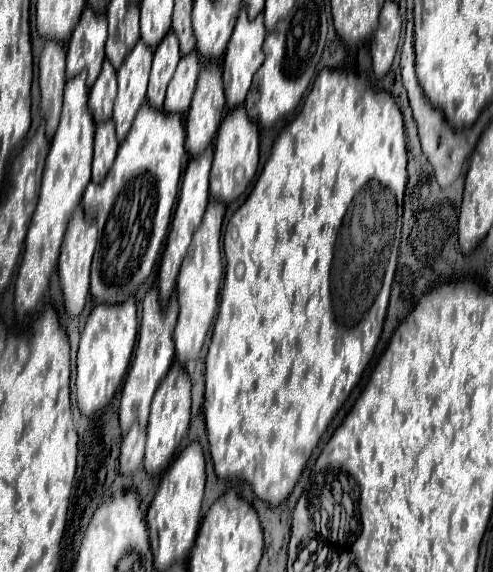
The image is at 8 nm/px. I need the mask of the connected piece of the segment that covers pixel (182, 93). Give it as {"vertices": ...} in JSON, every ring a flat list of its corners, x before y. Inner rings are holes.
{"vertices":[[197,51,183,55,175,75,167,87,167,97,165,97,165,113,187,113,191,105,191,97,195,91,199,75,199,55]]}

